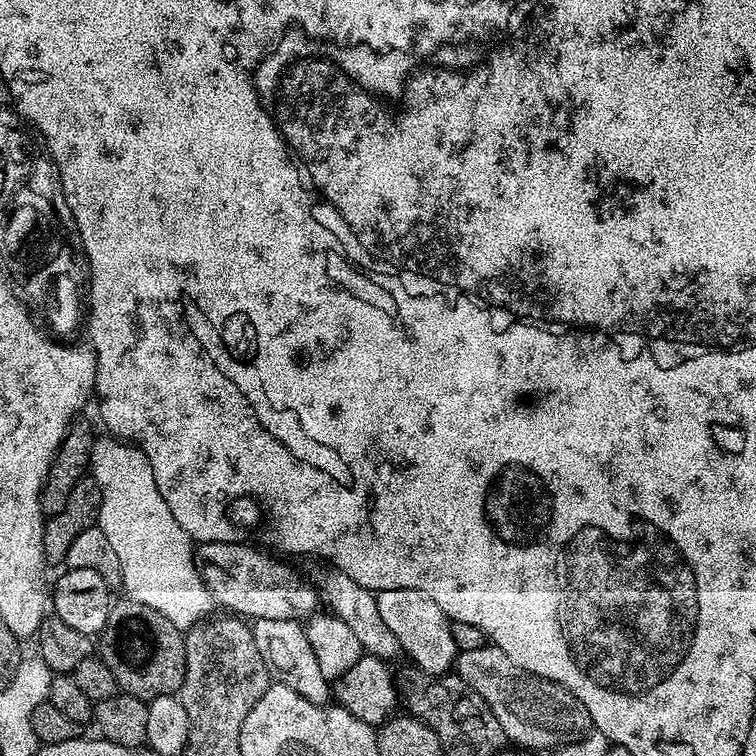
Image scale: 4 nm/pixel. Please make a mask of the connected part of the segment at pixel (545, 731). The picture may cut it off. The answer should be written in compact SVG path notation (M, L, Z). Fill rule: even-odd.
M487 647L468 648L465 652L463 649L456 657L454 672L484 699L513 745L529 750L557 750L588 736L593 727L592 719L576 695L553 680L543 680L541 676L522 670L522 666L506 658L502 650Z

